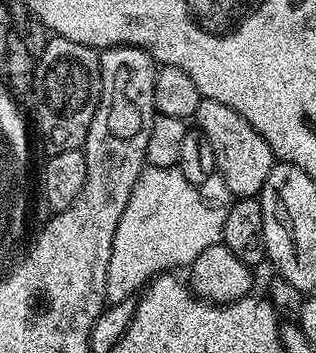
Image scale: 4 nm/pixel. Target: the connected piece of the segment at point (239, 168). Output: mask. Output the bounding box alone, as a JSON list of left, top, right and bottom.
[195,98,275,197]

